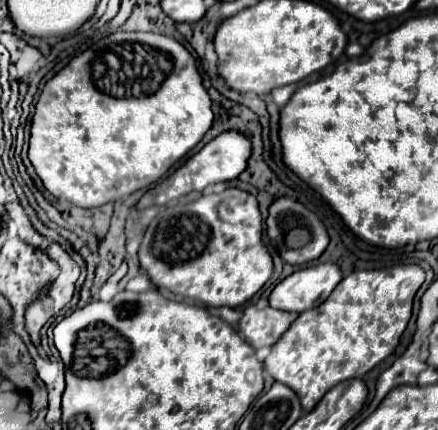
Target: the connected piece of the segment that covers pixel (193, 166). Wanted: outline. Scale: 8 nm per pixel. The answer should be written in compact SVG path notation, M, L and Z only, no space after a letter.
M224 131L218 137L214 137L210 143L206 143L198 153L194 153L182 167L178 167L168 179L164 179L160 185L152 187L144 193L144 197L138 201L138 209L146 209L150 205L166 205L172 199L178 199L190 191L202 191L210 183L218 181L232 181L236 179L248 165L248 159L252 155L252 141L240 133L240 131Z

